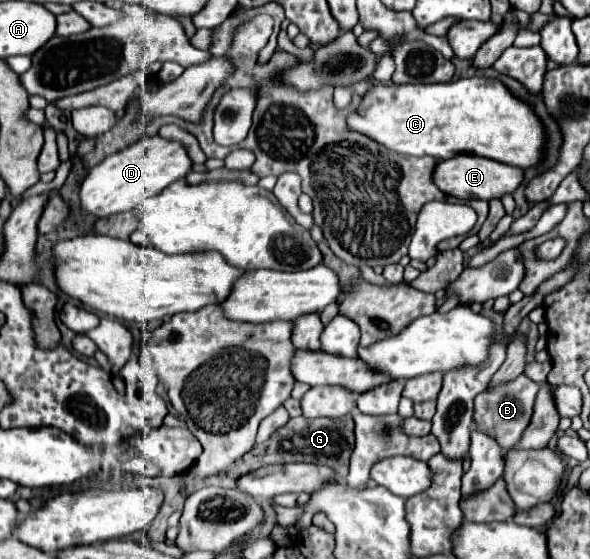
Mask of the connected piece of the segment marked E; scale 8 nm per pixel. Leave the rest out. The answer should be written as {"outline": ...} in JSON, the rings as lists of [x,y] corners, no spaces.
{"outline":[[[460,153],[454,159],[438,161],[434,167],[434,173],[432,173],[432,181],[446,195],[452,195],[458,199],[486,199],[486,201],[490,201],[494,197],[512,193],[522,181],[522,169],[494,161],[494,159],[478,157],[472,153]]]}

